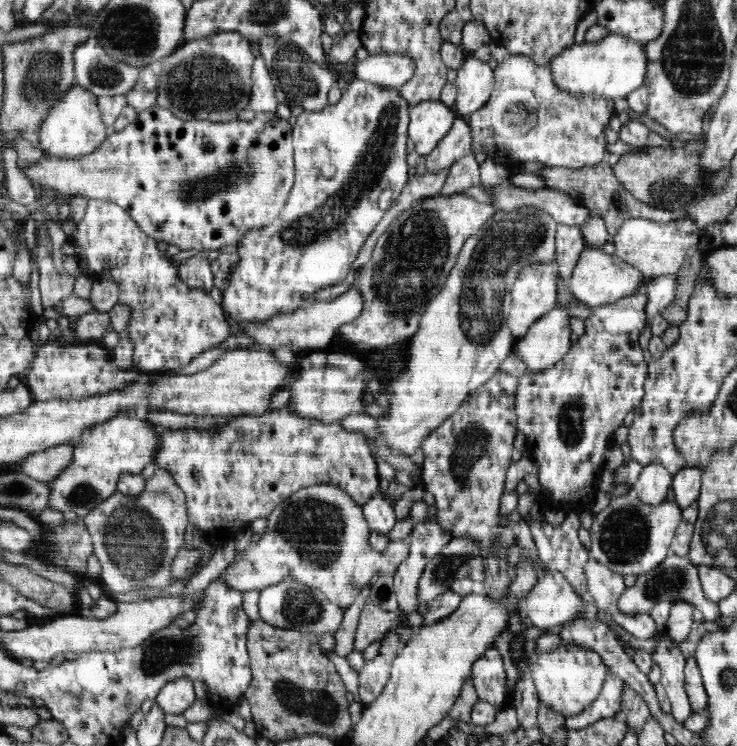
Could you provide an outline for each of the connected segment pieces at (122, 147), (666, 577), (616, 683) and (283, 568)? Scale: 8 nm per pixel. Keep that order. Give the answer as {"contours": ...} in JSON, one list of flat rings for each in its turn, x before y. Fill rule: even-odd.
{"contours":[[[156,106,154,108,150,108,140,112,140,115,137,118,130,122,128,126,124,127,124,130,120,132,109,131,106,136,106,140,100,144,96,148,96,150,92,151,92,154,88,154,85,156,78,156,78,158,58,158,56,156,49,155,48,158,44,156,36,166,32,166,30,170,26,170,26,178,29,179,30,182,34,182,34,184,40,184,40,191,44,186,48,186,48,188,54,188,54,194,56,192,62,192,62,197,70,198,70,196,80,195,82,197,87,197,88,199,98,199,98,200,106,200,110,202,115,202,118,206,122,206,124,210,128,211,128,214,131,215,132,220,136,222,136,224,150,237,160,240,164,242,167,246,169,244,174,244,174,246,178,246,180,250,218,250,222,248,222,246,230,246,230,244,238,244,240,242,240,238,246,234,249,230,263,230,269,224,272,224,272,221,280,214,280,211,283,209,283,206,286,204,288,195,290,190,292,190,292,186,295,180,295,162,293,159,293,144,291,141,291,130,292,130,292,121,283,120,276,113,258,113,257,117,250,120,232,120,232,122,212,122,212,121,199,121,196,119,190,119,185,121,184,119,180,119,176,117,176,114,170,112,170,110,161,108,160,106]],[[669,554,654,570,639,575,636,584,632,588,626,588,616,603,617,609,622,614,632,615,650,613,654,606,662,601,671,603,686,601,700,610,704,620,714,622,719,618,718,603,704,597,697,565,690,563,690,557,686,555]],[[616,674,608,676,599,697,589,707,576,716,564,718,564,728,578,730,598,722,602,718,612,718,621,711,620,698,625,682]],[[320,483,291,493,272,510,267,520,268,529,261,534,262,538,250,544,250,548,244,550,244,554,235,556,234,562,222,573,227,578,228,587,234,587,242,594,251,590,262,591,290,578,310,588,318,588,332,604,346,610,359,597,370,580,383,576,382,574,393,575,410,553,410,537,397,542,390,541,382,553,372,549,372,531,364,519,363,507,358,506,350,494,332,484]]]}

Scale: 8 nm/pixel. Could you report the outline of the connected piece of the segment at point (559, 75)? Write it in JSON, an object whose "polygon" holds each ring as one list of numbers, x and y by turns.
{"polygon":[[609,34,599,42,566,47,548,67,557,89,573,96,591,95,615,101,619,97,627,99,632,90,644,85,648,57,645,56,645,46,640,42]]}

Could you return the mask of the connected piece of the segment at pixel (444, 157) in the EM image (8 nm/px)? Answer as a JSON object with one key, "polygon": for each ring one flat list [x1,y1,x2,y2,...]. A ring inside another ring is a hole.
{"polygon":[[456,118,448,134,438,142,425,158,428,173,450,169,452,164,471,152,471,128,467,118]]}

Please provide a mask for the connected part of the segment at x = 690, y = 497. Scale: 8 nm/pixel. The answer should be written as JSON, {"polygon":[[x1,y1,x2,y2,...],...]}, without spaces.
{"polygon":[[695,466,684,467,673,475,672,492,681,510,686,510,690,504,697,501,701,491,701,482,702,470]]}

